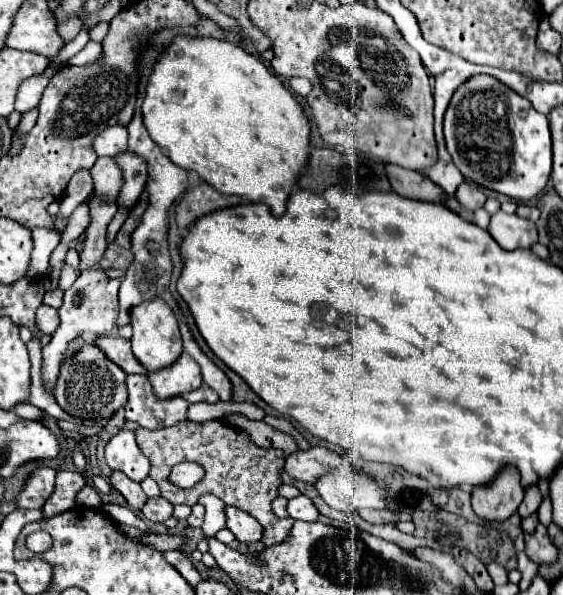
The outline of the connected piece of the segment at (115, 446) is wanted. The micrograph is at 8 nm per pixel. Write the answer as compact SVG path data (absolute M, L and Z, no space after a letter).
M121 429L105 445L105 461L111 469L125 471L133 481L145 479L149 475L149 459L139 451L135 443L135 433Z

